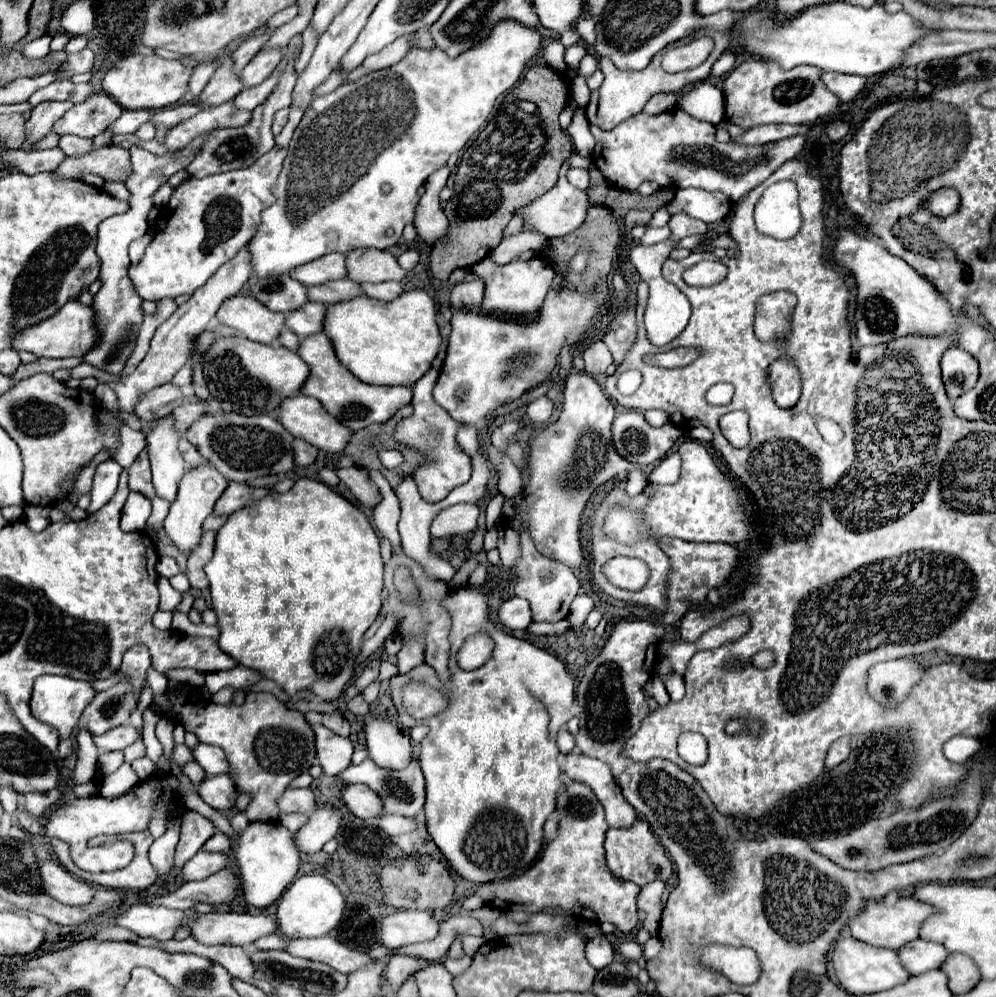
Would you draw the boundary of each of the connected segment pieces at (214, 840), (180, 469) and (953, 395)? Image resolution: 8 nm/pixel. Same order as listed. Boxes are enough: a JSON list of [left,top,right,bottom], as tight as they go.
[[202,834,230,852],[146,416,184,502],[940,346,978,400]]

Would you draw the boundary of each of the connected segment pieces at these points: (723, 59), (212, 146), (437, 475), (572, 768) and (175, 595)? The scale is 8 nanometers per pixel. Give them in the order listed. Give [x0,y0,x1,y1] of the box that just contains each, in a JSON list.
[[710,50,736,78],[188,36,302,178],[394,368,472,502],[564,752,638,828],[158,578,182,610]]

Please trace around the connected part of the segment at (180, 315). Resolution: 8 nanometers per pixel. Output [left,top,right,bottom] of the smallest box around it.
[114,248,252,414]

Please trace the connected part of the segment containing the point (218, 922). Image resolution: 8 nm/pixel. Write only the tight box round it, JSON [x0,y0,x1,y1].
[188,914,278,946]

